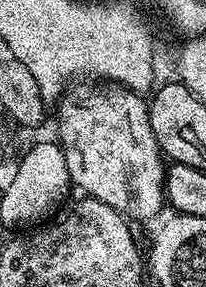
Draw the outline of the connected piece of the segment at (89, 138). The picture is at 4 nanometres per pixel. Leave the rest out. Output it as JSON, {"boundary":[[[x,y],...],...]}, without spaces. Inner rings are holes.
{"boundary":[[[74,85],[59,102],[59,145],[67,160],[69,181],[74,187],[82,186],[85,189],[82,191],[88,197],[115,208],[126,219],[138,218],[145,222],[160,212],[161,205],[164,207],[167,199],[166,167],[161,166],[162,159],[156,153],[148,154],[141,143],[150,141],[148,129],[137,130],[137,105],[140,104],[142,95],[124,88],[88,90],[85,86],[88,85]]]}

